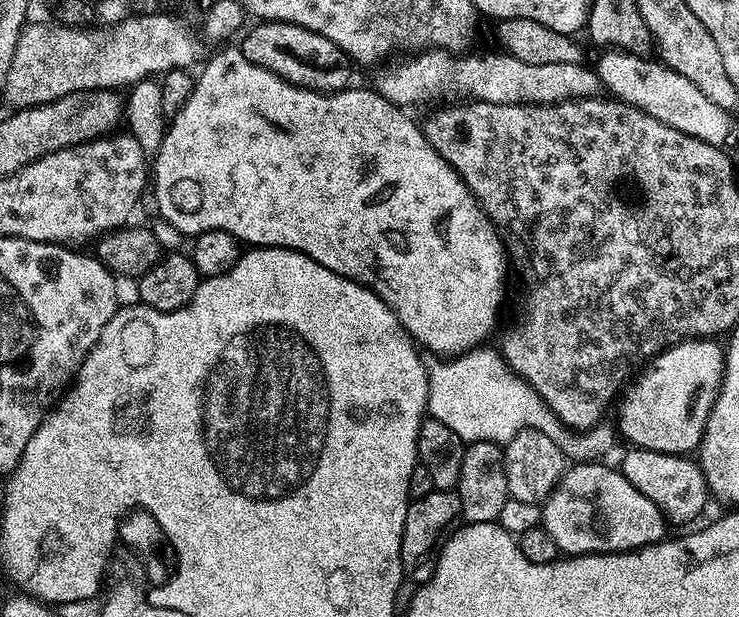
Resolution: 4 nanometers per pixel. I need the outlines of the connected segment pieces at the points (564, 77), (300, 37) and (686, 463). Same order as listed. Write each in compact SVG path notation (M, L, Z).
M434 48L431 50L420 50L412 56L409 60L404 60L401 64L396 64L393 68L384 68L376 76L376 84L374 83L375 91L380 93L382 98L386 98L391 104L397 104L399 108L408 110L411 109L411 104L432 104L435 100L444 100L440 102L479 102L481 104L557 104L562 100L581 100L593 95L592 92L598 88L598 77L591 67L583 68L583 63L577 62L571 64L570 62L550 62L546 66L534 66L526 62L518 62L518 58L514 58L510 53L503 50L495 50L496 52L484 52L481 56L456 56L455 51L445 50L443 48Z
M264 22L256 27L260 28L249 27L243 33L244 41L238 44L240 52L254 66L262 66L288 83L308 88L311 92L342 92L349 87L352 66L348 55L334 42L330 42L330 38L322 38L322 34L300 24Z
M635 446L627 450L629 452L618 461L620 471L624 473L630 486L634 486L634 490L646 494L646 498L650 498L650 502L658 506L665 521L688 524L703 514L704 507L710 501L710 493L706 478L695 459L684 454L646 450Z

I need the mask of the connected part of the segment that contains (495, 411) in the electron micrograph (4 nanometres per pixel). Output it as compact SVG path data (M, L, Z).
M477 346L459 353L455 358L432 358L427 361L427 415L431 419L442 422L442 426L450 426L450 430L454 430L454 434L468 444L494 442L505 446L520 430L533 428L546 434L569 461L600 462L608 458L618 441L615 423L601 422L585 432L565 428L563 422L542 402L539 394L509 368L497 349L488 347Z

